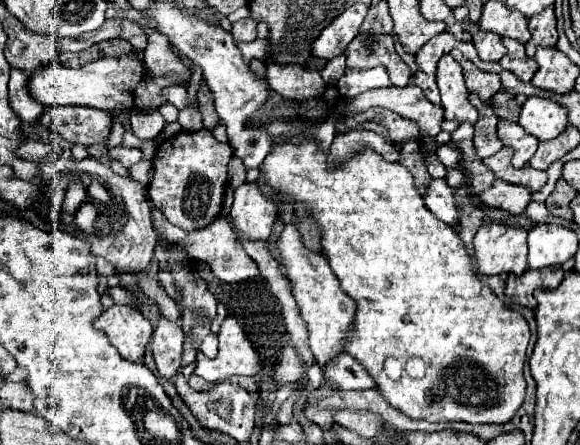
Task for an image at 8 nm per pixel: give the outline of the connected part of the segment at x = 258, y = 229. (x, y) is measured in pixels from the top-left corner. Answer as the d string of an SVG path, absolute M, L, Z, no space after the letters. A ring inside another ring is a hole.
M244 182L234 190L234 204L230 214L234 226L246 238L268 240L278 210L274 208L274 202L262 194L258 182Z

